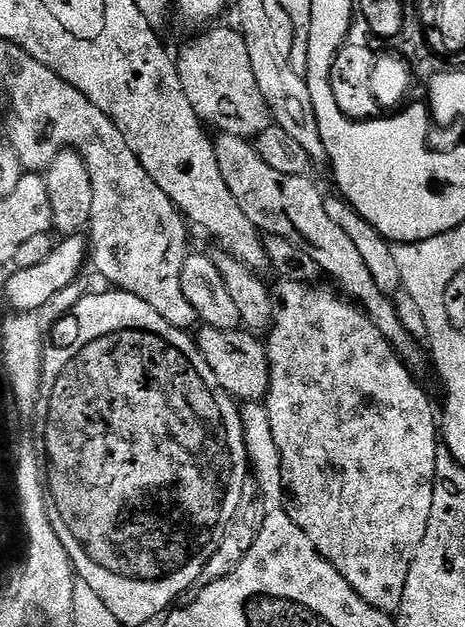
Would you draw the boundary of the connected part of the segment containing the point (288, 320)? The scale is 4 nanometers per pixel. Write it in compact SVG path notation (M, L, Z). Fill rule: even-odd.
M279 280L276 283L273 286L275 311L270 331L265 338L267 359L271 369L265 405L269 412L269 425L273 427L273 440L277 440L277 452L281 452L281 472L286 494L285 512L297 524L297 528L301 528L301 532L305 532L309 540L313 540L319 555L337 567L344 580L353 588L353 592L357 592L357 596L365 600L365 604L378 610L398 611L405 596L405 580L409 580L413 556L417 556L417 548L421 540L425 540L425 528L433 512L437 448L441 445L437 410L431 407L430 396L419 387L418 380L411 375L412 367L395 353L395 347L389 340L385 340L385 336L381 336L373 320L369 320L358 305L348 304L334 289L326 290L323 284L304 284L286 280ZM331 321L347 321L347 330L323 330L320 334L303 334L303 322L316 322L319 326L327 326Z

